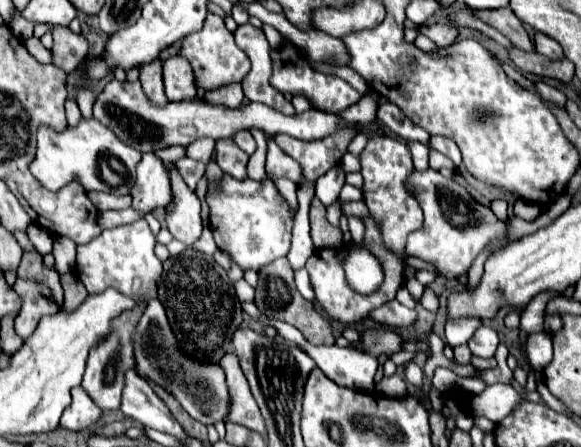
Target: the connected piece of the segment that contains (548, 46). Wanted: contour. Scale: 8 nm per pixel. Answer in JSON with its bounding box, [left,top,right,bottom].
[535,32,565,60]

